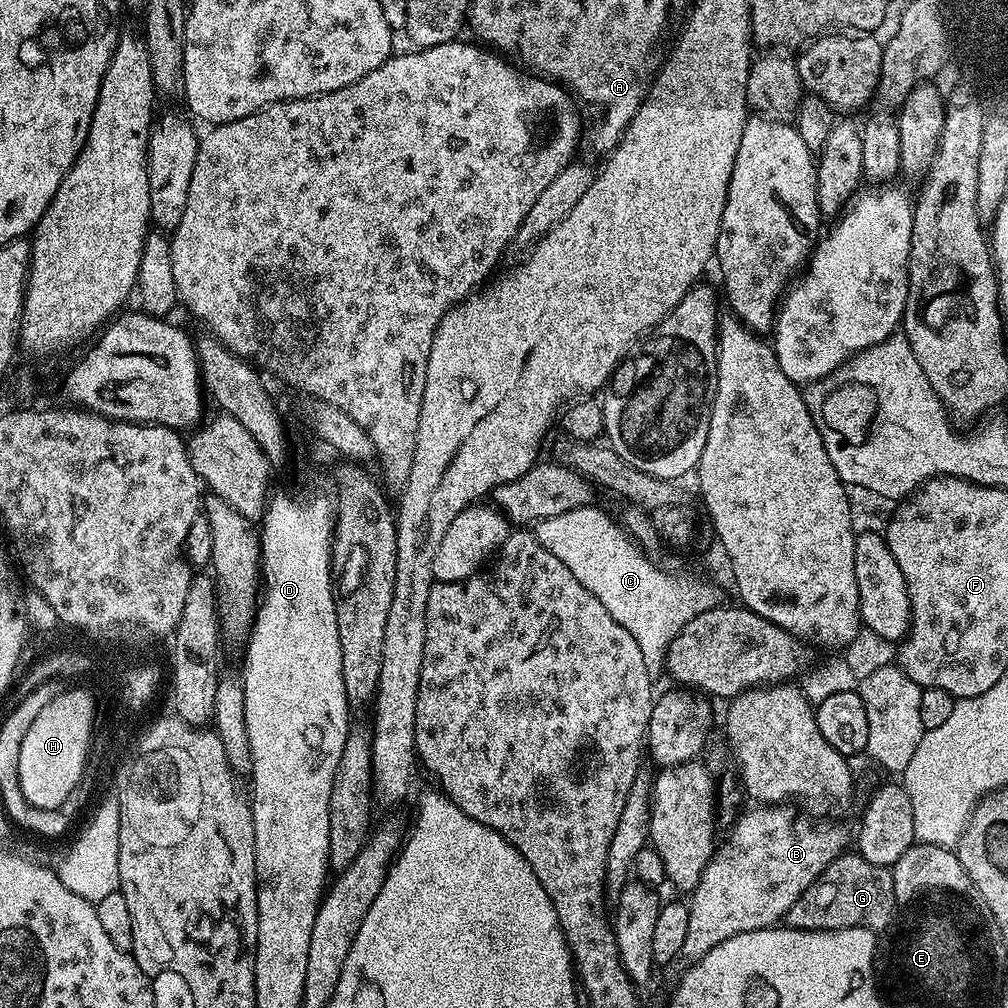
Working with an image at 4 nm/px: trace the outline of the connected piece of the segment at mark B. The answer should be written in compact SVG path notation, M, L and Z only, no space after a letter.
M787 803L752 807L756 808L749 812L741 811L735 817L728 841L725 844L723 841L713 851L712 861L708 863L706 870L702 870L698 886L690 893L690 930L680 951L680 956L688 959L688 962L701 960L711 948L724 942L726 938L779 925L787 917L790 906L798 902L806 886L810 886L810 882L814 882L814 878L818 878L818 874L822 874L822 870L826 870L826 866L834 862L836 855L849 847L848 832L840 824L811 824L806 817L799 816L792 809L795 807Z

